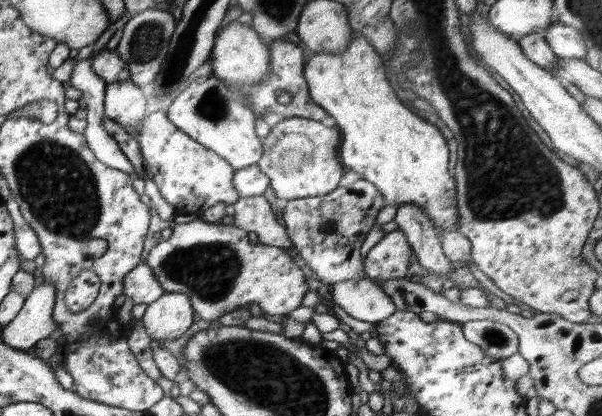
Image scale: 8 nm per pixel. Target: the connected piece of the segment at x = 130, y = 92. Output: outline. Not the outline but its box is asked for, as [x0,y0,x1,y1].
[104,82,147,134]

